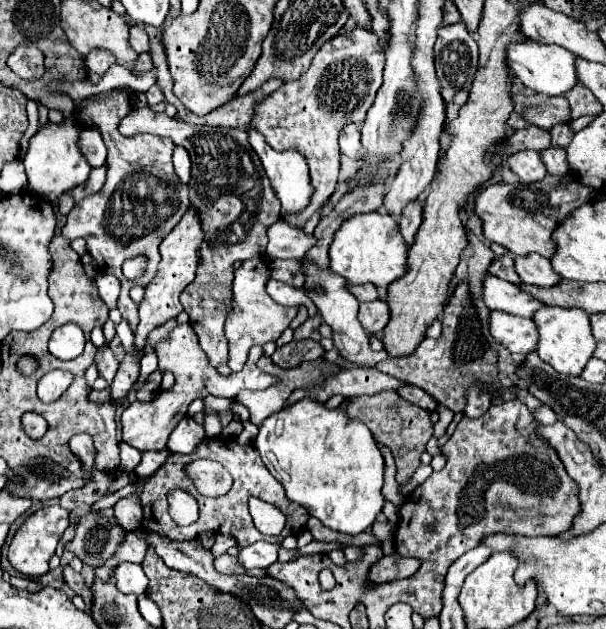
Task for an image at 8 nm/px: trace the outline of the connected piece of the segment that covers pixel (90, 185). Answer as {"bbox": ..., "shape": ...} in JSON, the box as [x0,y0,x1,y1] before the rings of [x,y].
{"bbox":[71,165,107,203],"shape":[[[101,165],[101,167],[95,167],[87,179],[87,183],[75,187],[71,191],[71,197],[75,203],[79,203],[81,199],[89,197],[89,195],[95,195],[95,191],[101,191],[103,189],[103,183],[105,183],[105,175],[107,175],[107,165]]]}

